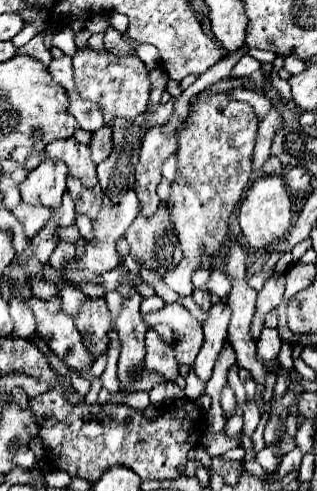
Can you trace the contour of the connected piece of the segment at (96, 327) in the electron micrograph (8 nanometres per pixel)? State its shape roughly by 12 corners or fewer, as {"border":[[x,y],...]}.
{"border":[[87,298],[75,318],[85,348],[99,358],[113,328],[103,298]]}

